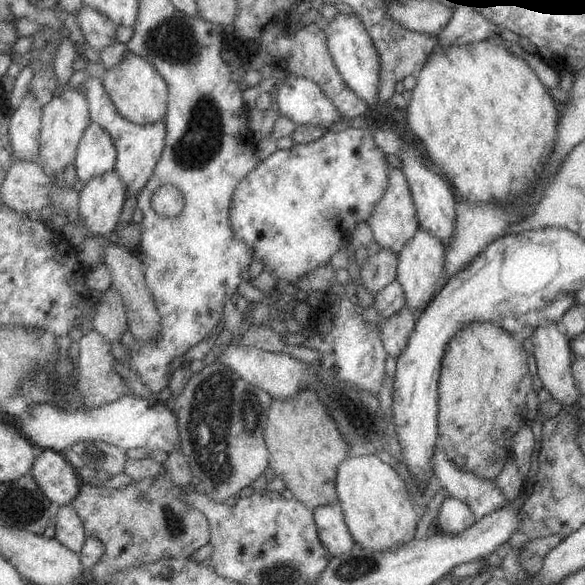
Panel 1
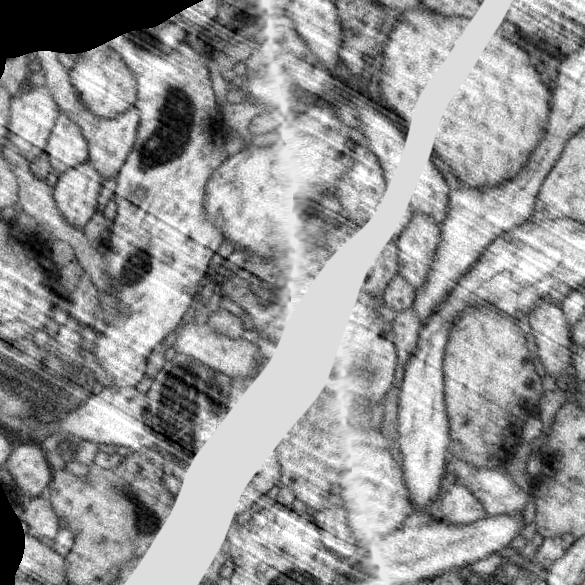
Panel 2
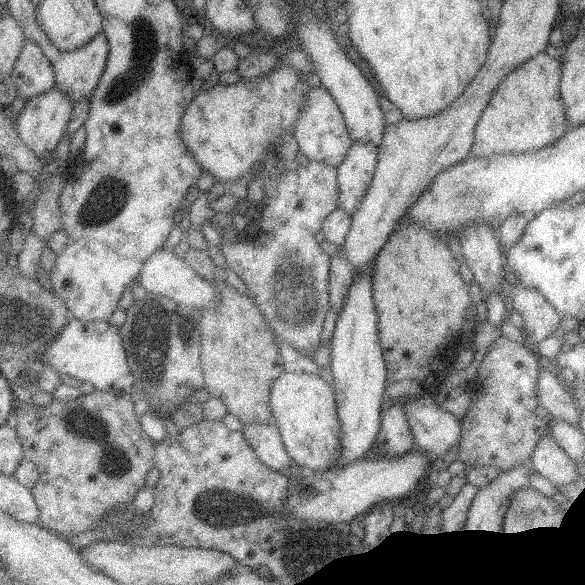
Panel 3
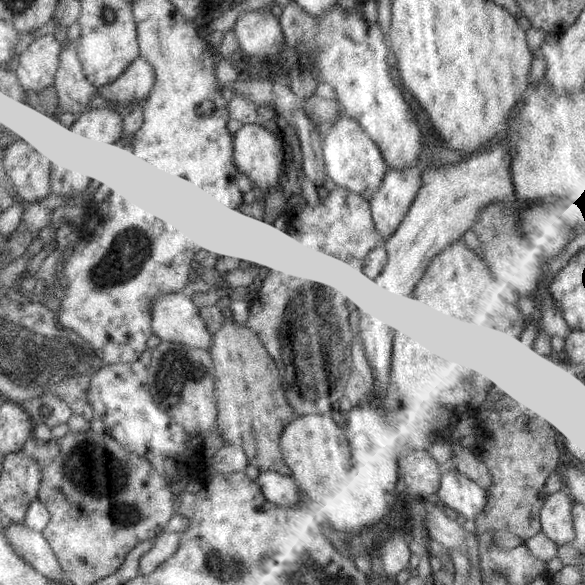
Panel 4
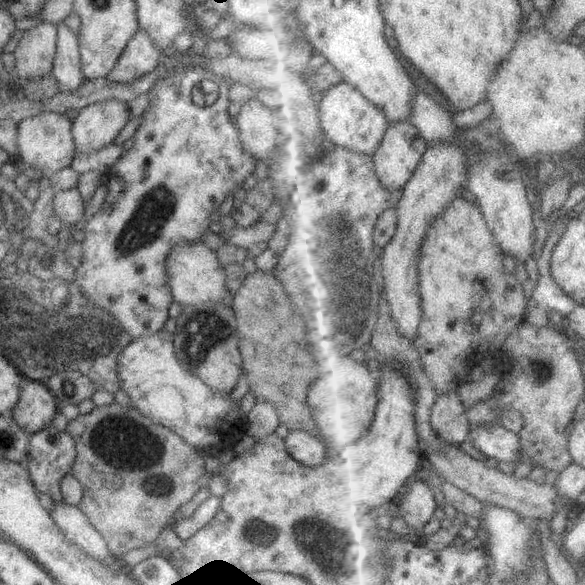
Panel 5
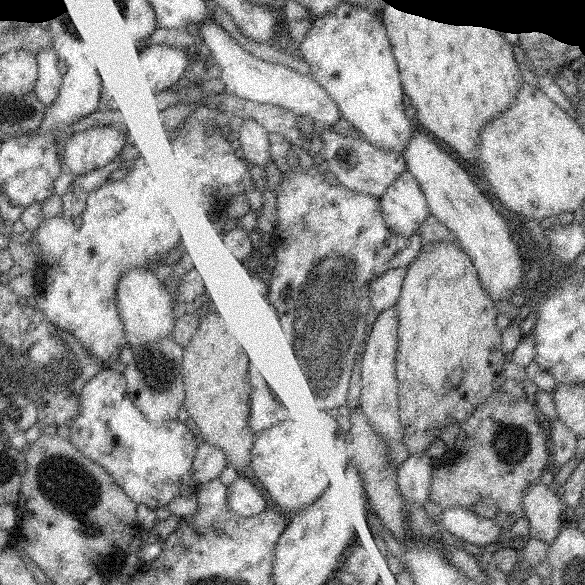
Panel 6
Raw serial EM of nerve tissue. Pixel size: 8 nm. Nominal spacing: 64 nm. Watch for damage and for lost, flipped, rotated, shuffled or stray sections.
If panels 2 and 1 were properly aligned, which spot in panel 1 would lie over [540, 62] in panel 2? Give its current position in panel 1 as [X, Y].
[546, 74]

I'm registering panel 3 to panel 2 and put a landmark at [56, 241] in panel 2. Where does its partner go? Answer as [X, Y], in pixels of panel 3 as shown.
[19, 172]

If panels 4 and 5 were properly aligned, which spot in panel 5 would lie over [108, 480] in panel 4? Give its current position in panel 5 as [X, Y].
[142, 452]

